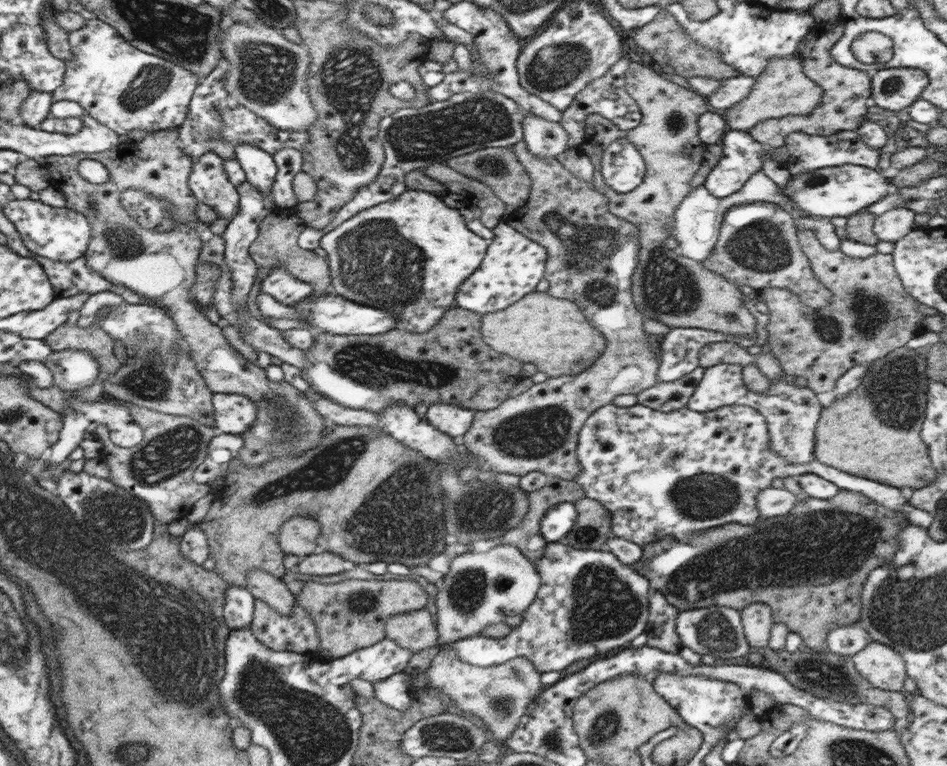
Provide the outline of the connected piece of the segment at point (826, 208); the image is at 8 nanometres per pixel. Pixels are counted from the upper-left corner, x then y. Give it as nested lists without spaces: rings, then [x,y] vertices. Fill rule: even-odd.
[[[853,164],[816,169],[793,176],[779,190],[792,202],[794,208],[800,208],[810,217],[822,216],[827,220],[834,216],[849,217],[862,212],[868,205],[872,205],[895,189],[890,180],[878,171]]]

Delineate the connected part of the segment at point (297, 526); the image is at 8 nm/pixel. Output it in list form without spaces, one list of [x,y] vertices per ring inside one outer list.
[[[302,515],[290,516],[281,527],[278,544],[285,554],[303,558],[312,554],[317,546],[320,523]]]

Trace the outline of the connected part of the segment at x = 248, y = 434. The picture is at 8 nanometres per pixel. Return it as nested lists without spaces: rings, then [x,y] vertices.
[[[218,352],[218,356],[210,356],[210,360],[206,360],[206,370],[204,370],[201,375],[206,383],[206,387],[213,394],[242,394],[252,399],[252,401],[258,405],[256,420],[254,420],[250,429],[241,435],[244,446],[240,449],[238,459],[242,459],[242,463],[245,464],[246,468],[248,466],[262,466],[262,463],[266,463],[270,458],[300,455],[300,453],[314,448],[314,446],[320,442],[322,428],[326,427],[326,425],[324,424],[323,416],[318,414],[318,411],[311,403],[311,395],[298,391],[284,380],[272,382],[272,380],[267,377],[265,369],[259,367],[253,361],[250,361],[247,357],[242,356],[240,352],[238,352],[238,356],[234,356],[234,352]]]

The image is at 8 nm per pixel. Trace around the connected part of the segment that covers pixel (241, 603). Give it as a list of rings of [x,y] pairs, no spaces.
[[[228,586],[225,590],[223,618],[231,630],[250,628],[256,600],[248,589],[240,586]]]

